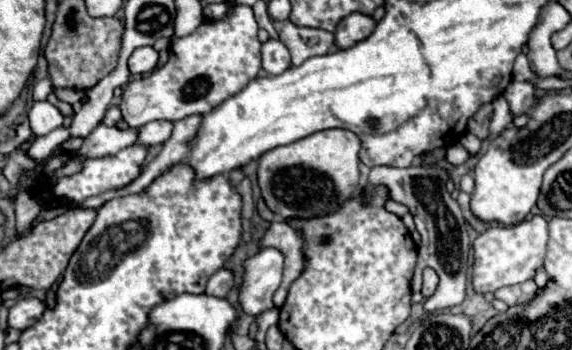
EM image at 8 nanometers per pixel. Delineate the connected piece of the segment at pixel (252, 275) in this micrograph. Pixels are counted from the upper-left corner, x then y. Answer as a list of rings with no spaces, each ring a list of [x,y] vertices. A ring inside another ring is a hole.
[[[265,248],[243,262],[243,284],[239,304],[245,314],[257,316],[273,308],[273,294],[281,284],[283,254],[277,248]]]

